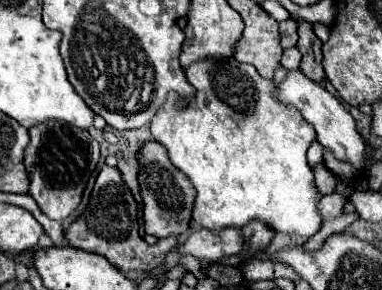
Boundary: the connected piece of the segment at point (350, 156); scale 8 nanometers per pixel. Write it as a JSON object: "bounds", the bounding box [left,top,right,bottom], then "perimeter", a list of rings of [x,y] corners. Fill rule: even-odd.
{"bounds":[276,70,366,170],"perimeter":[[[290,70],[286,80],[278,84],[276,96],[278,96],[280,102],[290,104],[290,106],[294,106],[294,108],[298,108],[302,112],[304,120],[314,126],[316,140],[326,150],[330,150],[338,160],[348,162],[358,170],[366,168],[366,140],[356,130],[354,118],[346,112],[346,108],[322,84],[314,84],[310,78],[302,76],[300,70]]]}

